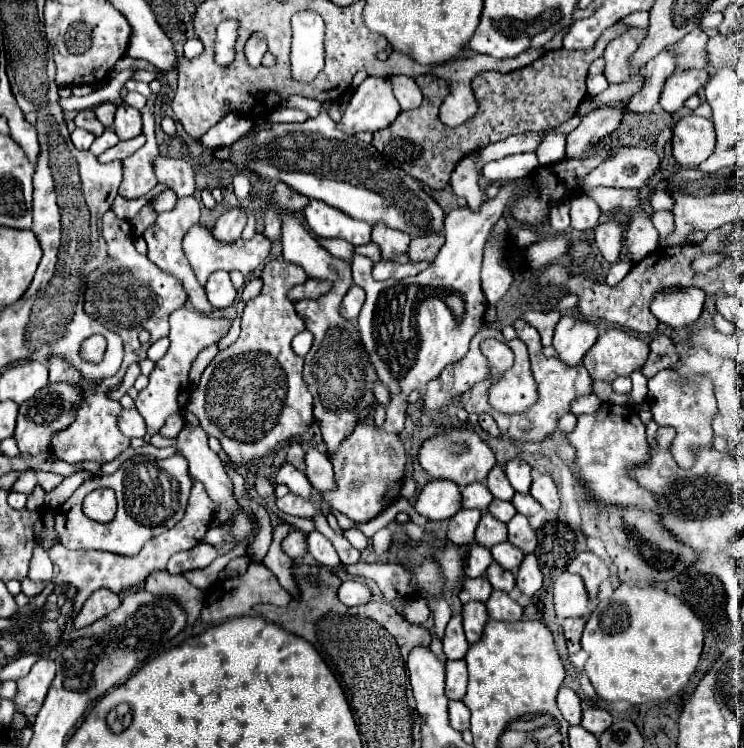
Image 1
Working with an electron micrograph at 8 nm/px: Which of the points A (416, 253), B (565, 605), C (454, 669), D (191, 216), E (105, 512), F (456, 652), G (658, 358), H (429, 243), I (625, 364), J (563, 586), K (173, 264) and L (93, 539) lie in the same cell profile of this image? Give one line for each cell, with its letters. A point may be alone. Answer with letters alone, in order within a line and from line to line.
A H
B J
C
D K
E
F
G
I
L

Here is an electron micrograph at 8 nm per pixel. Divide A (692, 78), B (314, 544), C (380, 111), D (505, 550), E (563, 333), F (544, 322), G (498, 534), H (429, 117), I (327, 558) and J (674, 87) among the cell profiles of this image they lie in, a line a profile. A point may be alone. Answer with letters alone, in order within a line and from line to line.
A J
B I
C
D
E
F
G
H

